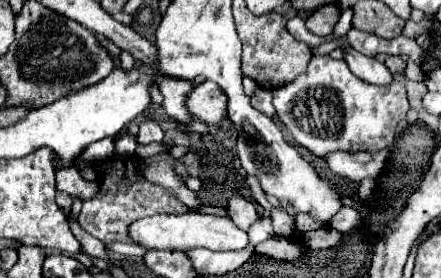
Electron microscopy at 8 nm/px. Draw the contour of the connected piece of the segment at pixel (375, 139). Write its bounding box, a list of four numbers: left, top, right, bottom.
[274,55,410,157]

